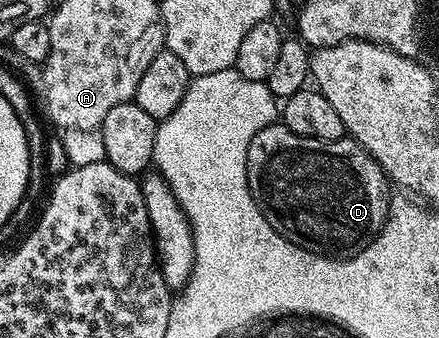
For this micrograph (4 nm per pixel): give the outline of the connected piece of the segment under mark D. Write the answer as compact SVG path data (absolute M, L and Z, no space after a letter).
M282 123L267 125L254 135L254 139L250 139L250 147L246 151L246 171L250 191L270 227L274 227L278 235L290 239L290 243L311 253L341 259L352 257L362 252L380 234L380 228L388 217L390 182L380 164L347 135L336 141L306 139L302 135L294 135L294 131Z

